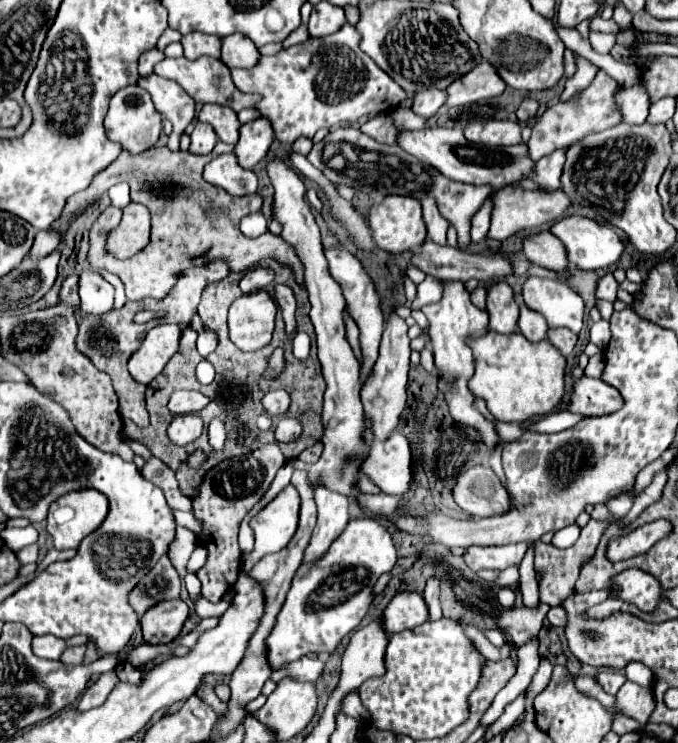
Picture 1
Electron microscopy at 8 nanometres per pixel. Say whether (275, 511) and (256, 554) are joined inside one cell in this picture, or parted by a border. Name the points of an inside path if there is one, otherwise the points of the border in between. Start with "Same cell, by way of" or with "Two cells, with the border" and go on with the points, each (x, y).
Same cell, by way of (271, 534)

